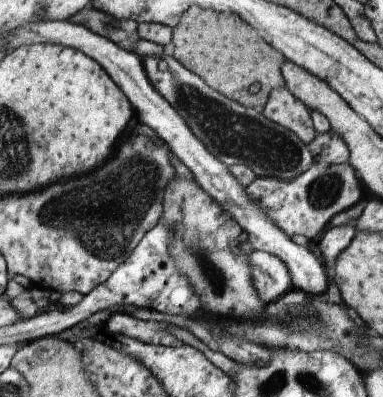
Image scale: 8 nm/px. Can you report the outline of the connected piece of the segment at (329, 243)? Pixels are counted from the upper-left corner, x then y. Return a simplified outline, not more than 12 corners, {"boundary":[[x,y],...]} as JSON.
{"boundary":[[355,220],[331,227],[319,241],[331,269],[356,236]]}

